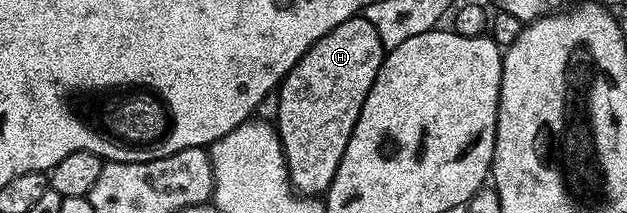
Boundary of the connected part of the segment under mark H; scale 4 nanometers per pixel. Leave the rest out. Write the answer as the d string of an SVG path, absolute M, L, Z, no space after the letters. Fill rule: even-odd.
M357 16L338 24L338 28L326 32L326 36L322 36L322 40L318 40L305 52L302 60L298 60L295 68L280 83L278 87L280 103L276 106L274 125L284 149L288 178L296 193L305 196L323 195L334 180L334 172L338 172L338 164L342 164L346 144L350 144L354 124L358 124L362 104L378 76L385 53L382 40L378 40L378 31L374 28L374 24L370 24L370 20L362 16Z

